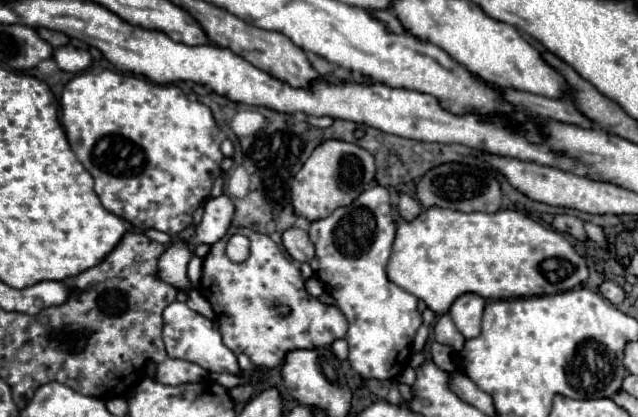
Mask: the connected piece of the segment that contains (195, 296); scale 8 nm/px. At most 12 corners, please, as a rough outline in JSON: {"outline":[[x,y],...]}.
{"outline":[[197,289],[189,291],[189,305],[193,311],[215,321],[213,307]]}

